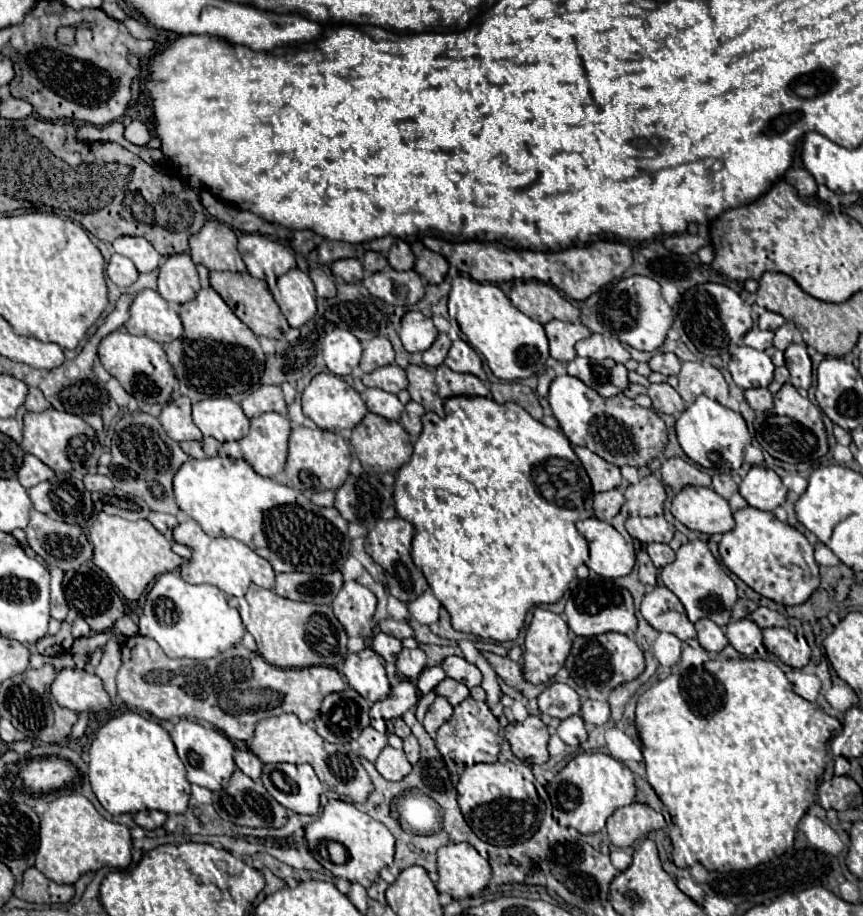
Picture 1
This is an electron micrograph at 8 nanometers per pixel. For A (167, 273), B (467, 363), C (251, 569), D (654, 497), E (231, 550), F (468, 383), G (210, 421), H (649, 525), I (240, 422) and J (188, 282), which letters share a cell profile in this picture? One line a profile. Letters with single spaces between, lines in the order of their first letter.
A J
B
C E
D
F
G I
H

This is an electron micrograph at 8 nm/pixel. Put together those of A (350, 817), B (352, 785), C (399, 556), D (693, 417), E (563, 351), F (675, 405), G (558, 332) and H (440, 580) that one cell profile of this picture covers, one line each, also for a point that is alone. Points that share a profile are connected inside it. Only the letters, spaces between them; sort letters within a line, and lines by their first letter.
A
B
C
D
E G
F
H

